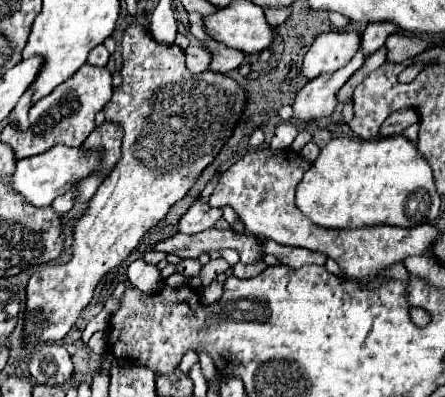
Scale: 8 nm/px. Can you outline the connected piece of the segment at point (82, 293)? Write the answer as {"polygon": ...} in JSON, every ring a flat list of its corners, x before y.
{"polygon":[[131,22,123,34,123,66,121,78,123,82,115,88,111,102,103,108,105,120,121,126,123,142,121,142,121,160,109,172,109,176,101,182,95,196,89,200,81,218,73,228,73,244,71,244,71,260,65,264,45,266,41,272,35,272,27,282,27,306,25,306,25,324,23,324,23,352,33,354,37,346,53,344,65,338,65,334,79,320,83,308,91,302,93,290,99,280,119,266,131,250,139,244,141,236,165,218,169,208,181,200,189,188,195,184,199,174,207,164,213,162,217,152,223,148,227,138,233,132,235,122,239,120,247,94,245,90,227,74,217,74,207,70,207,84,181,84,187,76,185,54,179,46,169,46,157,42,147,28]]}

